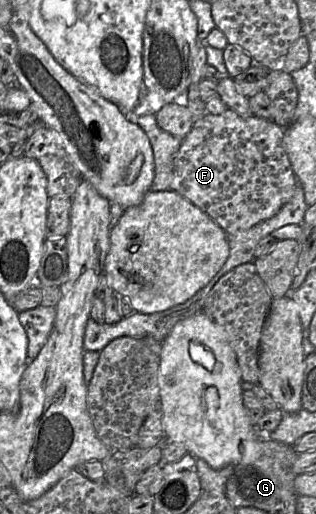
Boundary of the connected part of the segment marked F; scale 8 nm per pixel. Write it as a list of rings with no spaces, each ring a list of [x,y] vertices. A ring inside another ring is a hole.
[[[227,109],[194,122],[174,159],[170,190],[189,200],[227,234],[273,217],[293,196],[296,176],[284,147],[284,131],[271,119],[243,117]]]

